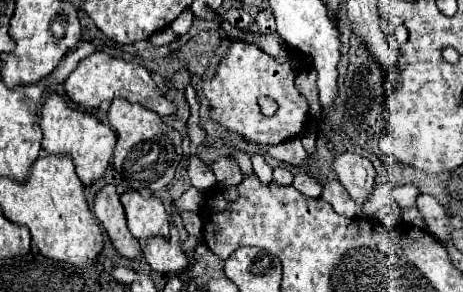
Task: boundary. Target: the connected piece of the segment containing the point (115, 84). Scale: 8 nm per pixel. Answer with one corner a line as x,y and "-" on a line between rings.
92,53
84,61
80,61
78,67
66,79
64,91
70,101
74,101
76,105
86,107
86,109
96,109
102,101
112,101
118,97
118,99
126,99
130,103
144,105
146,109
158,113
160,117
174,113
174,105
166,103
166,97
160,93
160,89
152,81
148,69
144,69
138,63
128,63
128,61
108,57
104,53

